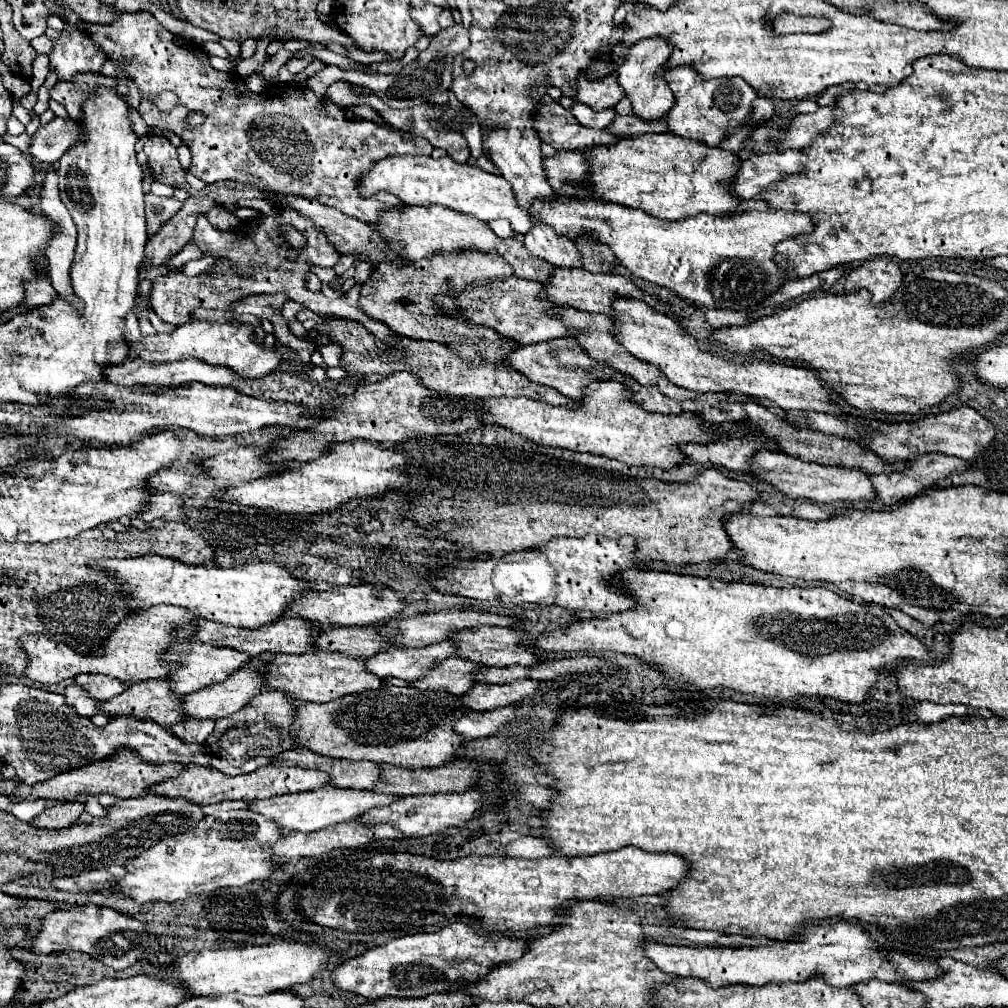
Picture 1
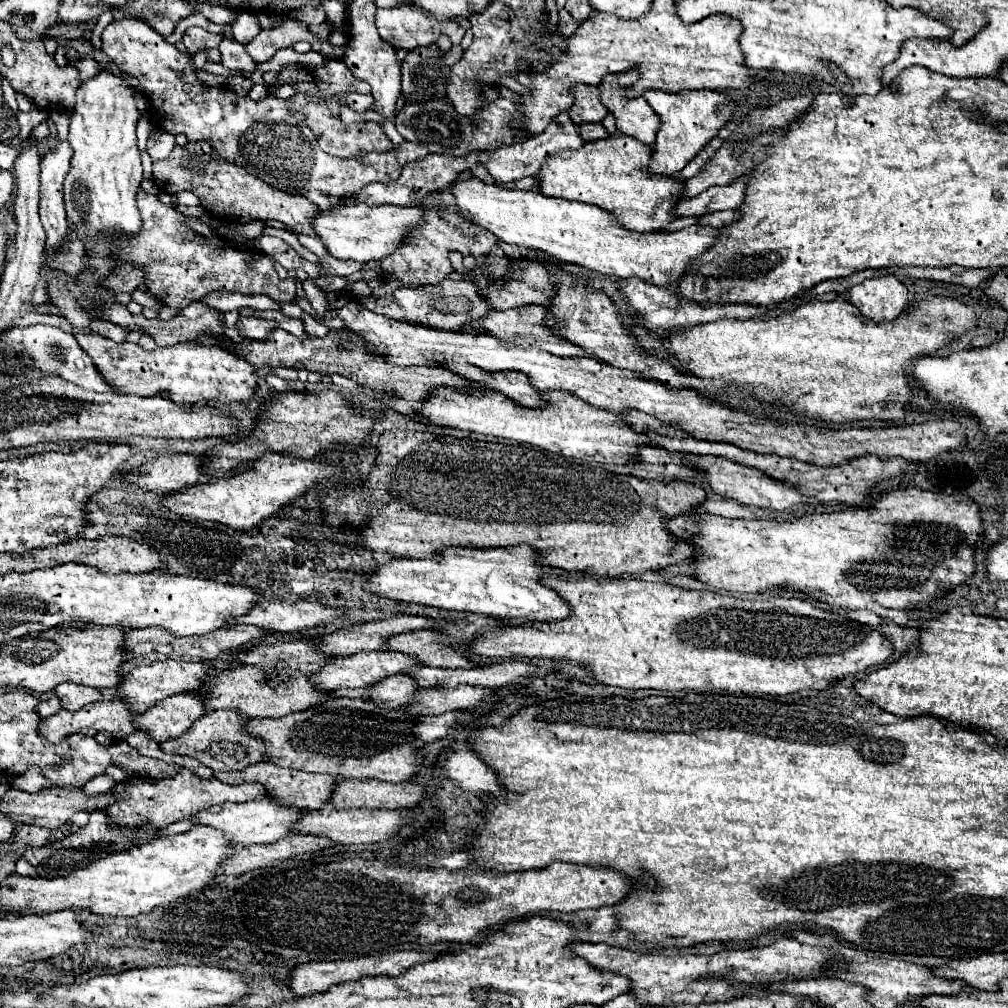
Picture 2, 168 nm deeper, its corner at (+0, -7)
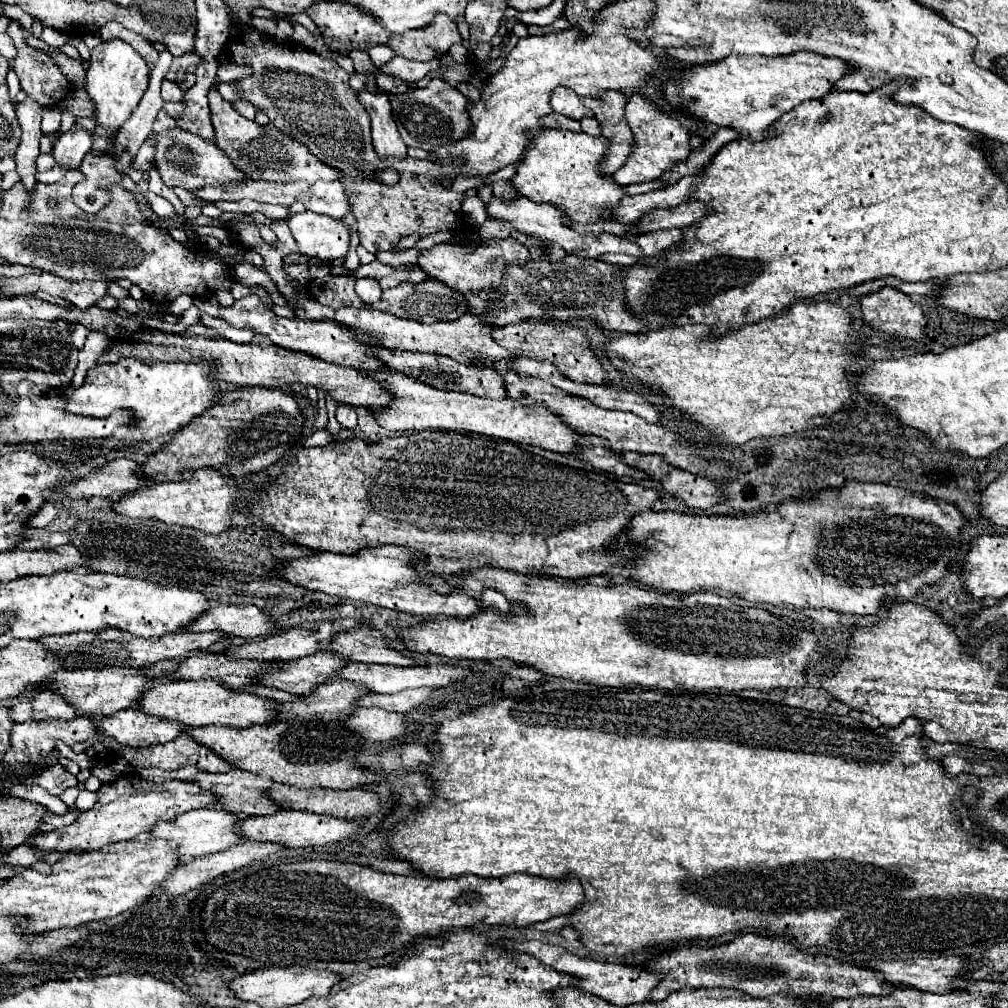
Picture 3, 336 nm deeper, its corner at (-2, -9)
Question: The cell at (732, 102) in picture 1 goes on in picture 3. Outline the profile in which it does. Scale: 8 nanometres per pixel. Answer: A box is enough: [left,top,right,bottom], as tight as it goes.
[616,93,690,185]

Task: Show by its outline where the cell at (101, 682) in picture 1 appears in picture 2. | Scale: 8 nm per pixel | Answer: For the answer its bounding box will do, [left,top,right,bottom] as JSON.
[56,683,104,711]

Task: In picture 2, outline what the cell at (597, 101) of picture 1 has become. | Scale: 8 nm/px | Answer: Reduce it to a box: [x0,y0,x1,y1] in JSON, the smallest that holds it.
[570,85,608,123]

